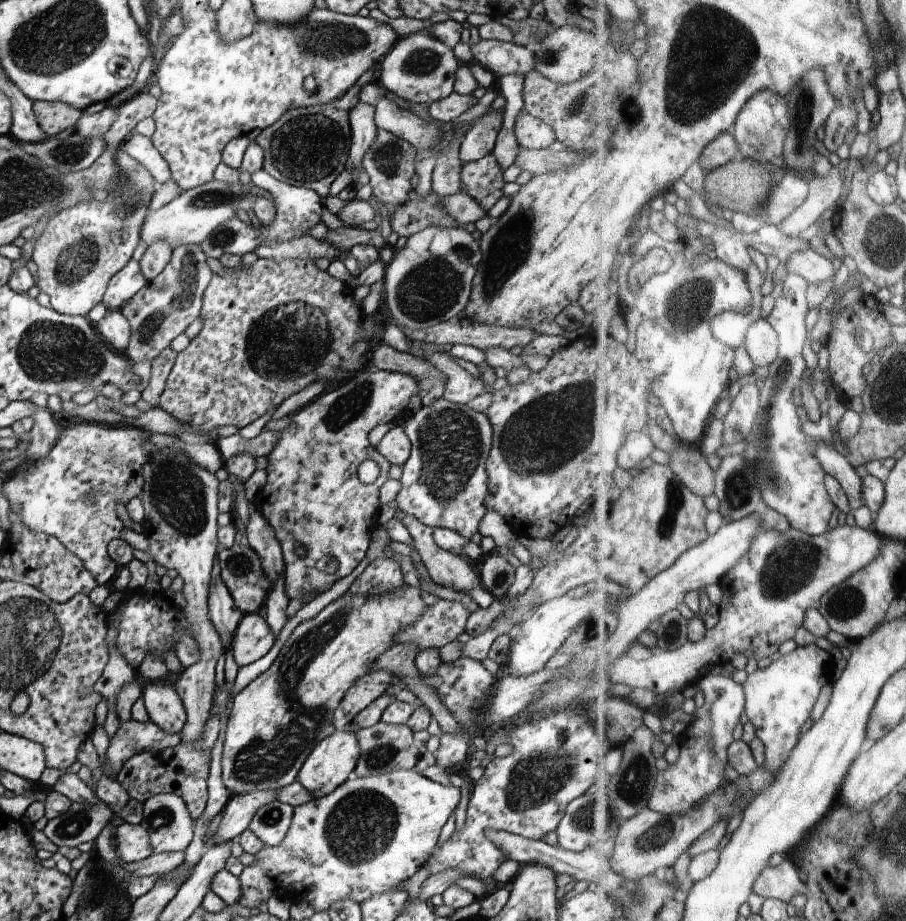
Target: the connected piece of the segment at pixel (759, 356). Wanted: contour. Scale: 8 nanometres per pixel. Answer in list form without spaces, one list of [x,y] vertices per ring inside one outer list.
[[[761,319],[750,328],[746,346],[757,367],[771,367],[780,358],[780,334],[768,319]]]

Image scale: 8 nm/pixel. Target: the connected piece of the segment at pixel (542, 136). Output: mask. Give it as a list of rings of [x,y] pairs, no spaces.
[[[524,110],[517,115],[513,132],[519,147],[526,149],[546,149],[555,140],[550,126]]]

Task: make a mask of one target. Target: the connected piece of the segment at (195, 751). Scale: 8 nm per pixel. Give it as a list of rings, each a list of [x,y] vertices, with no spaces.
[[[211,716],[198,740],[182,742],[178,746],[162,750],[162,752],[143,751],[126,760],[122,770],[115,778],[128,792],[129,799],[144,803],[158,794],[174,794],[174,796],[182,798],[192,820],[196,821],[202,817],[209,796],[207,779],[212,760],[212,748],[218,740],[221,722],[222,720],[216,716]]]

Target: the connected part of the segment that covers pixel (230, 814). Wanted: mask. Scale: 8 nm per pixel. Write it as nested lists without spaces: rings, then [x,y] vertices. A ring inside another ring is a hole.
[[[278,788],[278,790],[257,791],[250,794],[232,796],[231,800],[228,802],[228,804],[226,804],[226,808],[224,808],[224,811],[221,813],[222,820],[220,820],[218,828],[216,828],[216,834],[214,834],[214,838],[212,838],[214,842],[211,845],[228,842],[228,840],[233,840],[242,832],[245,832],[248,829],[248,826],[250,826],[252,818],[256,816],[258,808],[262,808],[262,806],[270,804],[270,802],[278,801],[276,794],[278,794],[280,790],[282,790],[282,788]]]

